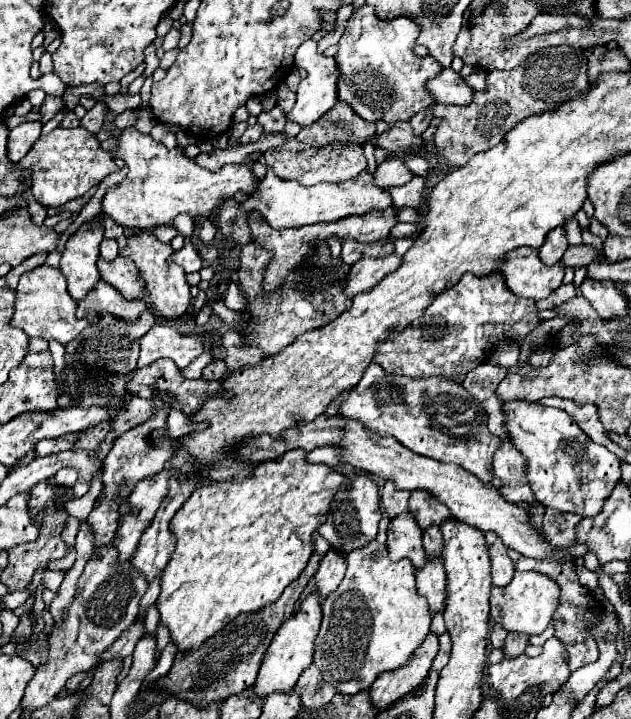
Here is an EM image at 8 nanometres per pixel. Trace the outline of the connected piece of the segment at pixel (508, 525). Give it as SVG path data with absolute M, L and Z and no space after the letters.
M321 414L319 418L315 418L309 424L299 424L295 428L285 430L283 438L273 440L271 436L263 436L255 442L245 442L243 446L239 446L235 450L233 458L241 458L241 460L249 460L249 462L265 462L269 458L283 456L285 452L295 450L295 448L303 448L309 452L319 446L341 446L343 462L349 462L357 470L395 480L395 486L399 486L401 490L429 490L431 494L435 494L435 498L439 498L451 510L453 518L457 518L469 526L477 526L483 532L491 530L491 532L499 534L507 548L513 548L527 558L539 558L539 560L571 558L565 552L565 548L551 546L547 542L547 538L531 526L531 514L527 508L507 502L495 486L483 486L483 482L479 482L479 478L475 478L471 472L463 470L461 466L451 466L451 464L435 462L431 458L423 458L419 454L411 454L411 450L407 450L405 446L395 442L395 438L391 438L391 436L379 438L379 436L367 432L363 424L343 418L343 416L329 418L329 416Z

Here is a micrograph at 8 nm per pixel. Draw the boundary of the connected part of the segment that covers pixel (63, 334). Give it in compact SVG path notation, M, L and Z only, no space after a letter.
M43 264L21 276L19 286L15 290L15 314L11 318L11 326L21 328L29 338L43 338L47 342L57 340L63 346L67 346L71 340L79 338L85 328L99 322L97 314L79 320L75 316L75 310L77 302L69 296L65 276L61 274L61 270Z

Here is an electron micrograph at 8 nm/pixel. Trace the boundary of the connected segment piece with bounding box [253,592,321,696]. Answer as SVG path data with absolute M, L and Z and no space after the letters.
M313 592L301 602L299 612L281 624L271 646L267 648L263 666L259 670L259 678L255 680L255 690L253 690L255 696L269 696L271 692L287 692L295 686L301 672L313 664L313 652L315 652L313 642L317 638L319 624L321 624L321 598L317 592Z

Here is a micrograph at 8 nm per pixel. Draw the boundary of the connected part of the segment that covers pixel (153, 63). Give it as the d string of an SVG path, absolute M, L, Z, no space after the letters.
M151 44L151 46L147 46L147 50L145 50L145 72L143 72L143 76L149 78L157 66L159 66L159 58L157 58L157 54L155 54L155 46Z

